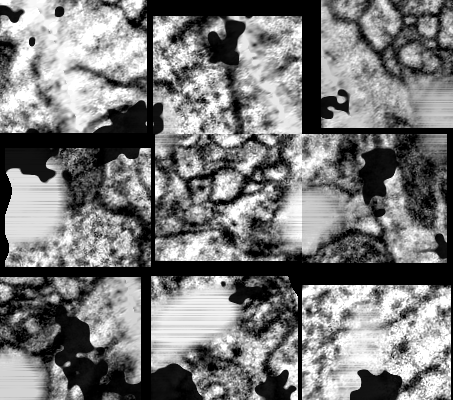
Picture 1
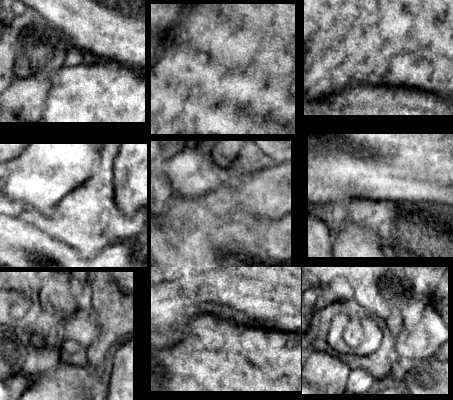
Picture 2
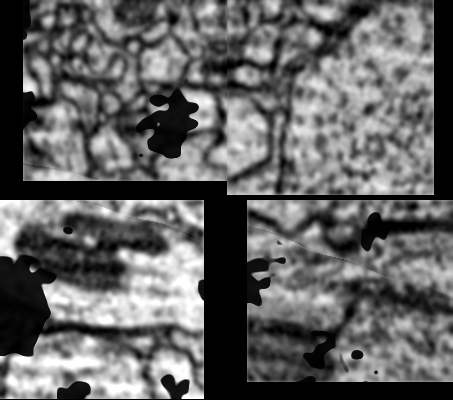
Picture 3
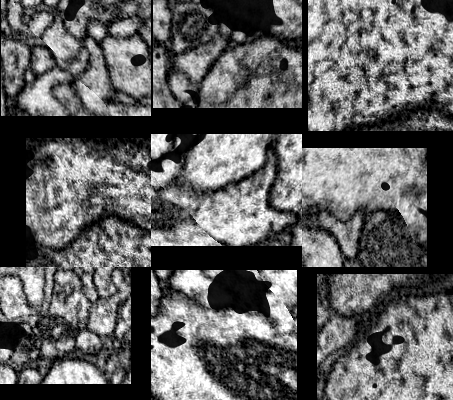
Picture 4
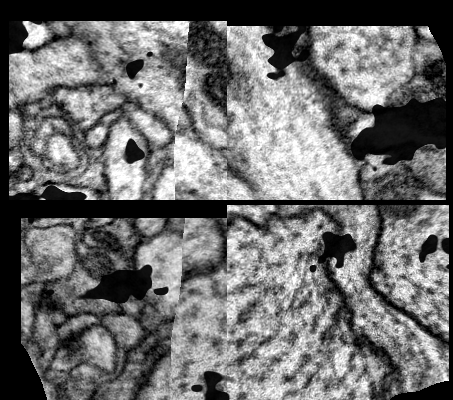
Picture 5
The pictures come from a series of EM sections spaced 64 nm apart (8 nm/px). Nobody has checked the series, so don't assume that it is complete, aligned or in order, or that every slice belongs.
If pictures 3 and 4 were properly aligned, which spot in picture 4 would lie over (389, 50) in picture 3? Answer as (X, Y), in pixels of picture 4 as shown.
(410, 343)

